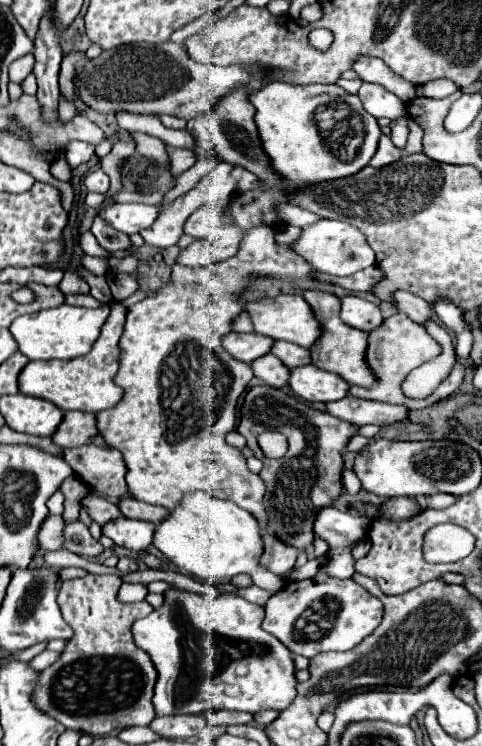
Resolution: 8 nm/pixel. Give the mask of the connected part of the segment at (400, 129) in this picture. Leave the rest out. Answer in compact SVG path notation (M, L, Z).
M406 115L406 117L400 117L400 119L390 121L390 129L392 129L390 139L392 139L392 143L394 143L396 147L400 147L400 149L404 149L406 139L408 139L408 119L410 119L410 117Z

